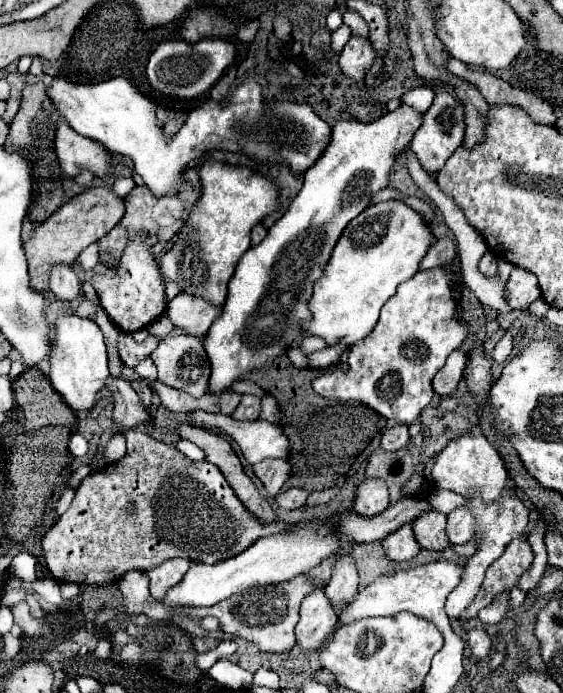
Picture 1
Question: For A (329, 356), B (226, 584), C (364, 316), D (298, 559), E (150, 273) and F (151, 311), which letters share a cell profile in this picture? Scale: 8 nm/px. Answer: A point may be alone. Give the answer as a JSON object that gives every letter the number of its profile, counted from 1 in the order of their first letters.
{"A":1,"B":2,"C":3,"D":2,"E":4,"F":4}

